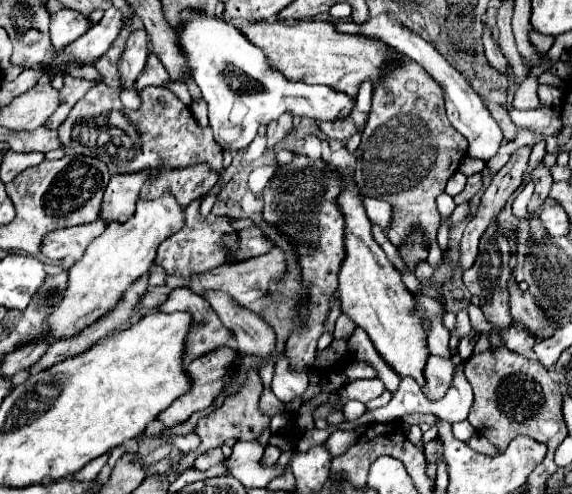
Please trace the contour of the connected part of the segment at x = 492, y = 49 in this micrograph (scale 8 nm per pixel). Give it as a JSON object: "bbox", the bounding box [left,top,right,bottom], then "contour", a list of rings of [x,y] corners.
{"bbox":[483,27,507,73],"contour":[[[489,27],[483,29],[483,45],[485,45],[485,55],[487,55],[489,63],[491,63],[497,71],[507,73],[507,59],[503,57],[499,45],[493,41],[493,37],[491,37],[491,29],[489,29]]]}

